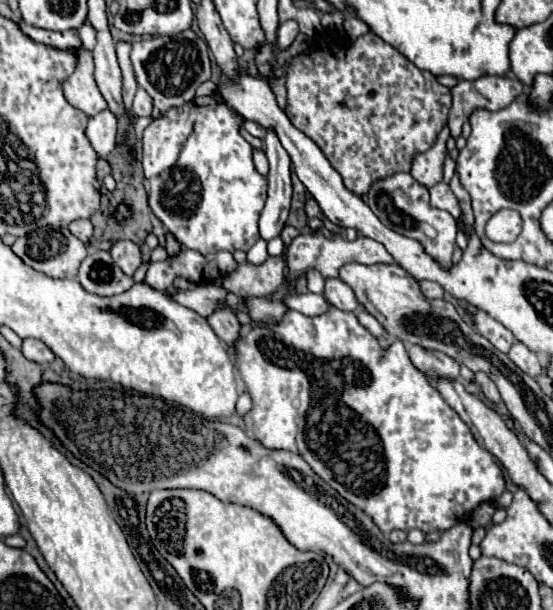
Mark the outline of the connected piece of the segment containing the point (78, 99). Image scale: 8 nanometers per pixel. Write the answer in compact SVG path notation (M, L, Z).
M77 50L77 68L75 72L63 82L63 92L69 104L83 110L88 117L105 110L105 98L101 96L95 78L93 78L93 56L91 52Z

